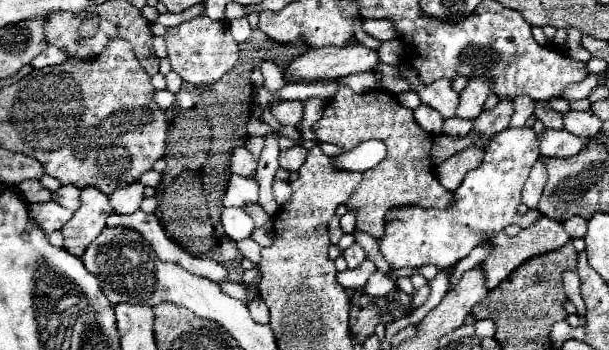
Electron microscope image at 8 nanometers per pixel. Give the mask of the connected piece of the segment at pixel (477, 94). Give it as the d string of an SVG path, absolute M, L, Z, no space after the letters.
M475 76L467 82L467 86L461 92L461 102L457 108L457 116L461 118L477 118L483 110L483 104L493 90L491 78L487 76Z

